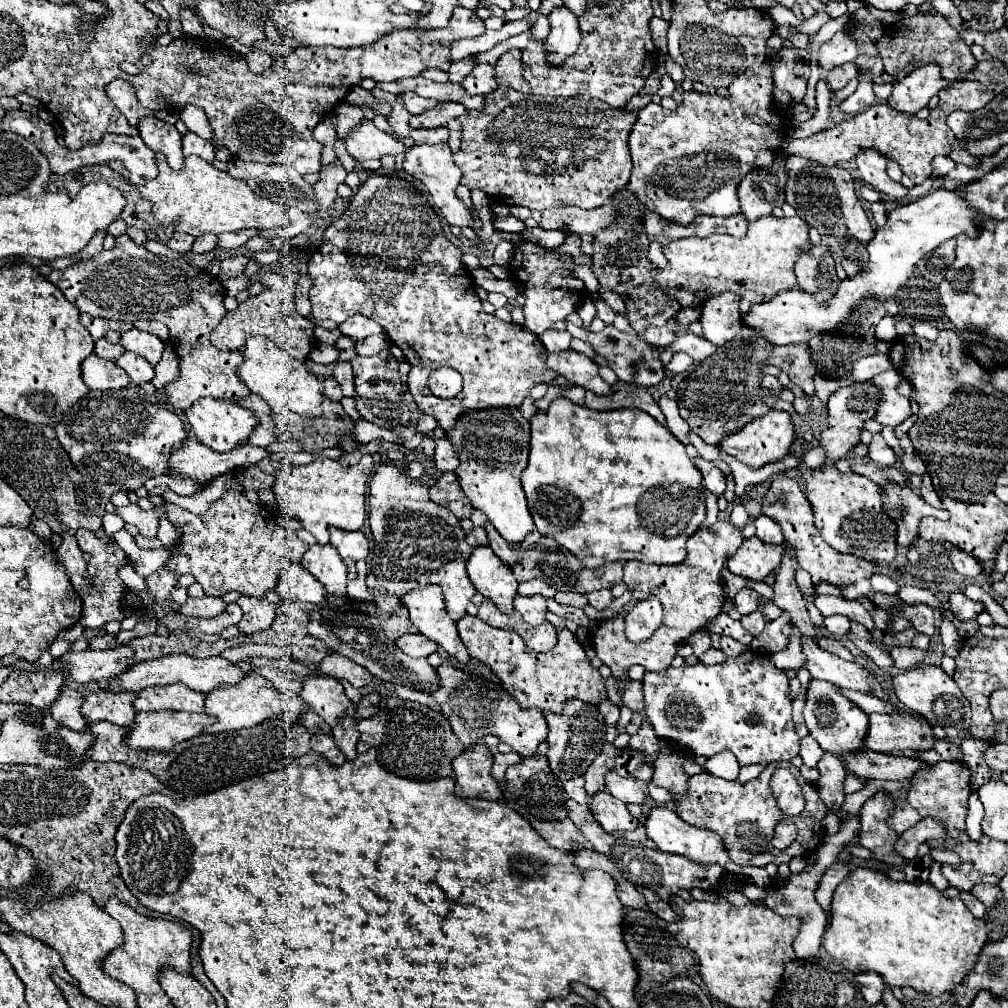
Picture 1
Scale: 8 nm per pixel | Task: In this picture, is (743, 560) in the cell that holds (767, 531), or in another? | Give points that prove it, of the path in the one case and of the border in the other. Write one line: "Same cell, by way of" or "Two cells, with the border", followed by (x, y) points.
Two cells, with the border (756, 536), (765, 544), (784, 545)

